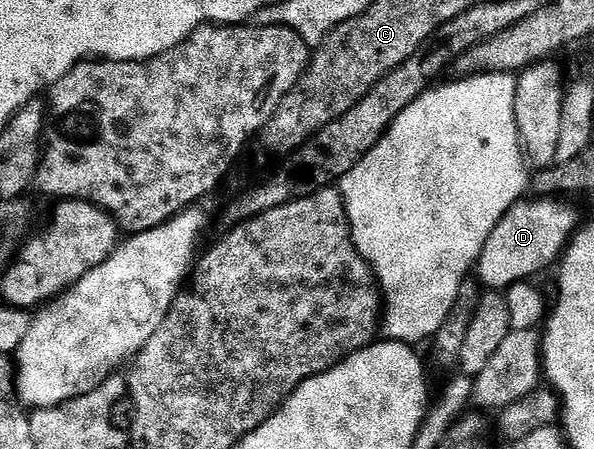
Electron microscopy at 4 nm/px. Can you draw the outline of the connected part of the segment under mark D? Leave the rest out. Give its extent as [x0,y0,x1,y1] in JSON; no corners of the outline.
[477,197,578,289]

